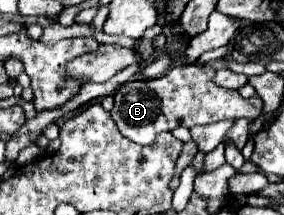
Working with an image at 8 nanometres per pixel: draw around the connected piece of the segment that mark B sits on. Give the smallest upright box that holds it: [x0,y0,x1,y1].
[111,64,261,146]

